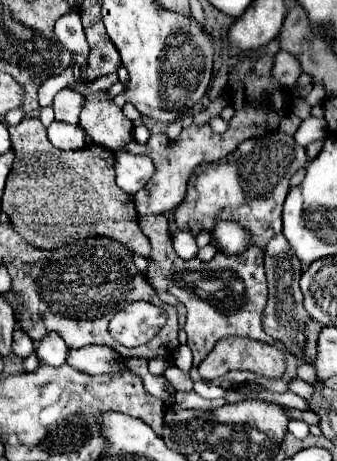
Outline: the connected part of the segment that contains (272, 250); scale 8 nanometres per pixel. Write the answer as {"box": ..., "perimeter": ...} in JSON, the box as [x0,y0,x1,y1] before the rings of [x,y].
{"box":[262,234,310,352],"perimeter":[[[276,234],[266,244],[264,268],[266,268],[266,280],[268,280],[270,296],[268,296],[268,304],[264,308],[264,316],[262,316],[262,330],[268,336],[280,340],[290,352],[302,350],[302,322],[306,322],[306,318],[310,318],[302,306],[302,292],[298,286],[302,266],[300,266],[296,254],[290,250],[290,244],[286,242],[286,238],[282,234]]]}

